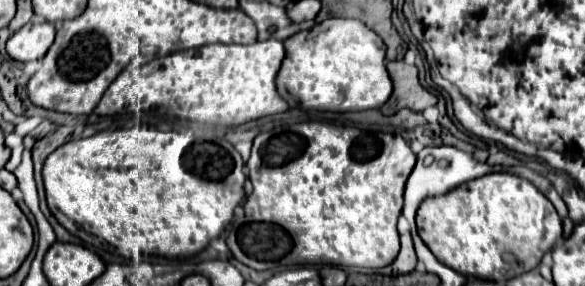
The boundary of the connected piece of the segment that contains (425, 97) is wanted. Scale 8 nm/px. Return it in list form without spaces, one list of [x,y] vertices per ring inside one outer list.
[[[393,61],[387,63],[387,71],[393,81],[393,95],[385,103],[387,113],[397,113],[401,107],[411,111],[423,111],[431,105],[437,105],[437,97],[421,87],[419,71],[415,65]]]

